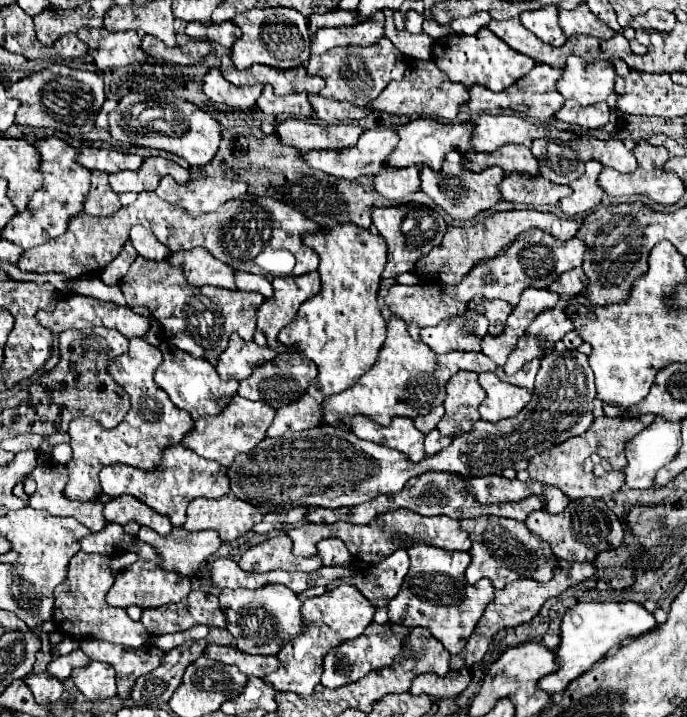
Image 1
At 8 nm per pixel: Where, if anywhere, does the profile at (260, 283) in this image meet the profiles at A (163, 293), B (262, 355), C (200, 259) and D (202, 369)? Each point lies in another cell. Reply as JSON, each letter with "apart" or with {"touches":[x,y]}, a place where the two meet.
{"A":{"touches":[251,291]},"B":"apart","C":{"touches":[234,280]},"D":"apart"}

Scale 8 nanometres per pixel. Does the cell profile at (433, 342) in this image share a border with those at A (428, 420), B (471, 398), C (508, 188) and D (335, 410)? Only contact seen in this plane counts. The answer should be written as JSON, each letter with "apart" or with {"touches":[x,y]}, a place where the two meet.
{"A":"apart","B":"apart","C":"apart","D":{"touches":[447,351]}}

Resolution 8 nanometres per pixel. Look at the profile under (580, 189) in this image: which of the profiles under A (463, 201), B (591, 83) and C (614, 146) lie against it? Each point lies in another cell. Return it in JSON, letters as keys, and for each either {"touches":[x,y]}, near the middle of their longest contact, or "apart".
{"A":"apart","B":"apart","C":{"touches":[585,167]}}

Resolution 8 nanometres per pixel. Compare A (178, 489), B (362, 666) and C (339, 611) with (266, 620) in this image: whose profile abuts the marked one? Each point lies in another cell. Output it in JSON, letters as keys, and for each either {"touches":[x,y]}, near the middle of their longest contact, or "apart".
{"A":"apart","B":"apart","C":{"touches":[297,633]}}

